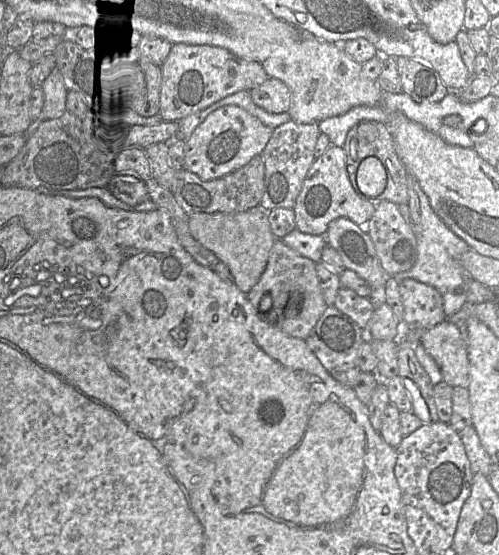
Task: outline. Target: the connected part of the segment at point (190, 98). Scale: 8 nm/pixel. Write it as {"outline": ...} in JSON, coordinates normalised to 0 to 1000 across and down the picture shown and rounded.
{"outline":[[[351,77],[321,121],[317,205],[329,218],[361,218],[457,171],[487,162],[503,164],[539,141],[521,114],[477,103],[447,85],[423,81]]]}

